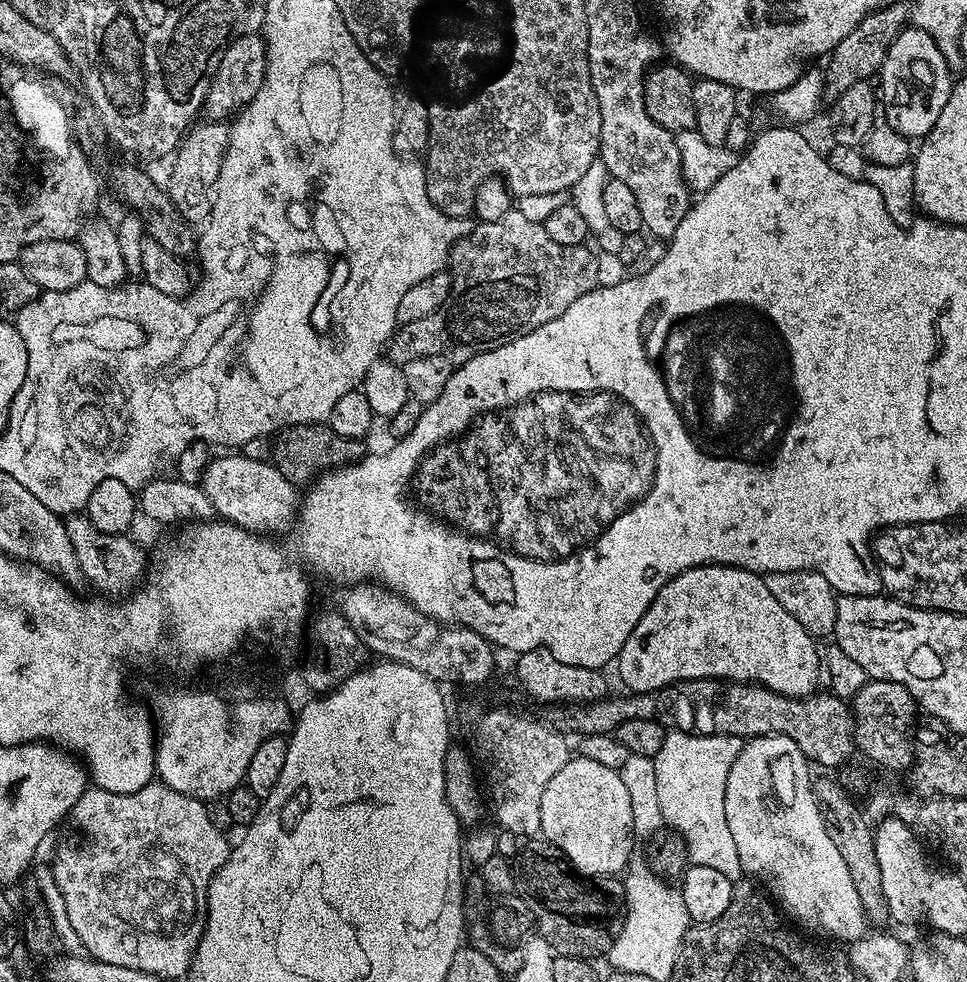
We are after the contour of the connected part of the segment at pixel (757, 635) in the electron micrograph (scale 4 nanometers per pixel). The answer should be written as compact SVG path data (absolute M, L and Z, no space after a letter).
M703 564L697 568L688 568L682 574L670 578L670 582L666 582L666 586L662 586L662 590L658 590L654 602L650 602L650 610L646 610L646 614L642 614L642 618L638 618L638 626L634 626L634 630L630 630L630 638L626 638L626 642L622 646L618 657L620 680L628 687L627 691L632 694L657 692L662 686L670 686L680 680L743 680L749 684L761 684L778 694L810 696L817 691L816 679L819 676L821 679L822 676L822 656L819 651L816 653L816 644L817 641L812 635L806 630L802 630L798 618L791 616L775 600L774 594L770 594L761 573L751 572L745 568L735 568L729 564Z

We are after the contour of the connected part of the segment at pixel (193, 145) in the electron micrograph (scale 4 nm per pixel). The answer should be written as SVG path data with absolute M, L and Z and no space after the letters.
M205 119L204 124L193 123L184 133L180 147L171 157L172 173L168 176L166 191L171 196L174 206L182 214L182 218L193 226L200 226L212 214L212 203L216 197L218 174L222 170L222 158L228 149L229 125L224 122Z

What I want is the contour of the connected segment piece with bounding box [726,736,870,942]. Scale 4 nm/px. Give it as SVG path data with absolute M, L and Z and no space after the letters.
M785 736L751 737L741 747L734 766L730 768L730 778L726 780L726 822L730 825L730 835L733 836L734 846L738 849L738 858L740 859L743 875L751 878L757 885L763 886L765 884L769 888L767 891L774 897L775 903L793 921L807 921L808 924L816 924L816 928L824 928L824 933L836 942L861 940L869 931L870 921L868 915L864 912L861 900L858 899L858 890L854 890L854 882L850 878L850 870L846 870L846 862L838 855L838 850L826 830L826 822L824 821L824 816L820 813L820 804L816 800L814 776L808 773L808 768L810 769L810 761L802 754L802 750L798 750L798 742L794 742L794 738L786 738Z

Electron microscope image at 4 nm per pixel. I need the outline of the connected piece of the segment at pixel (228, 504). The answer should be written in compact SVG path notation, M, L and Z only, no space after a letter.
M220 454L217 460L212 460L204 468L204 477L198 480L204 489L206 498L210 498L213 513L221 521L235 524L245 528L248 532L257 534L276 534L272 532L284 532L288 527L295 525L298 520L298 488L291 484L276 468L276 465L267 459L255 460L243 454Z

